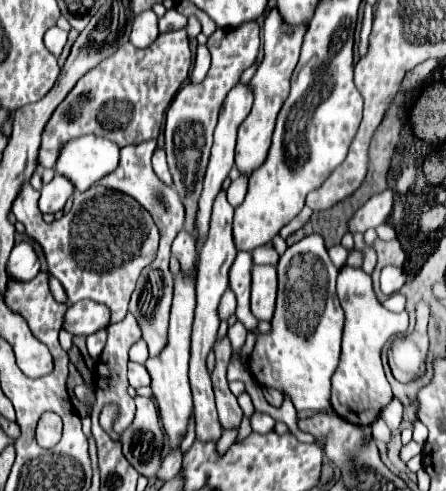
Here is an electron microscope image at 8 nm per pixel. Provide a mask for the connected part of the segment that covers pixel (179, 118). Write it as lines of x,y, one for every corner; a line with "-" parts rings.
246,22
236,30
226,30
218,28
210,38
208,38
208,50
212,54
212,66
206,74
206,78
200,84
186,84
172,104
168,106
166,112
166,124
164,124
164,136
166,136
166,156
168,156
168,168
174,180
174,190
178,192
184,208
186,208
186,226
184,230
192,236
198,238
196,232
196,212
198,212
198,198
202,192
202,182
204,182
204,172
210,156
210,146
212,146
212,132
216,128
218,120
218,110
230,92
232,86
238,84
242,72
256,60
258,56
258,24
256,22

